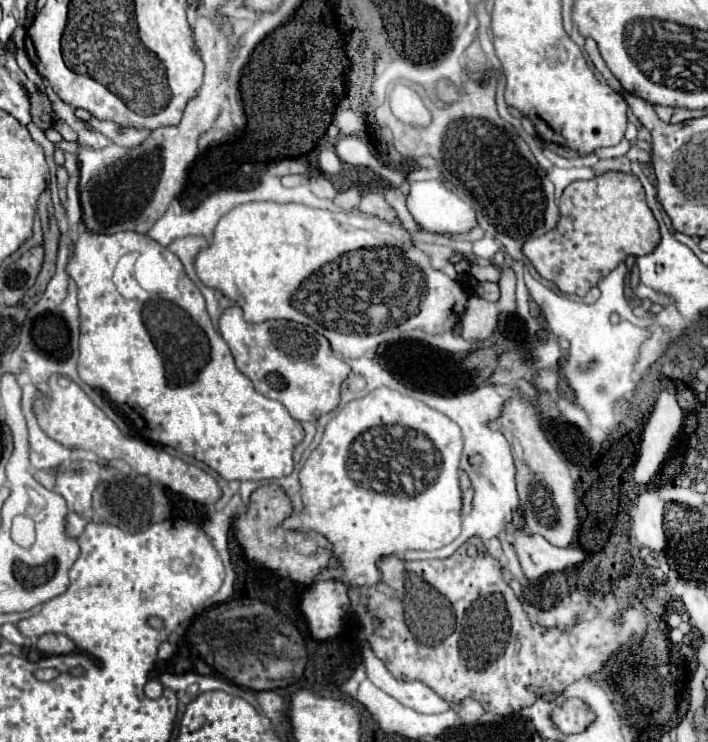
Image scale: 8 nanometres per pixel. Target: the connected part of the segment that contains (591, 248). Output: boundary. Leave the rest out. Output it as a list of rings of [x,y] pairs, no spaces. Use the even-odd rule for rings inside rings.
[[[604,172],[590,180],[576,180],[566,186],[560,198],[560,220],[550,234],[542,234],[524,244],[522,252],[544,280],[554,282],[560,292],[584,296],[592,286],[606,278],[628,256],[646,256],[660,242],[658,222],[646,204],[640,180],[628,172]]]

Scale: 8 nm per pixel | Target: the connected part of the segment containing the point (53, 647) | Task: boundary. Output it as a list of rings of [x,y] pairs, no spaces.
[[[44,634],[38,638],[38,650],[44,654],[70,654],[76,644],[66,634]]]

